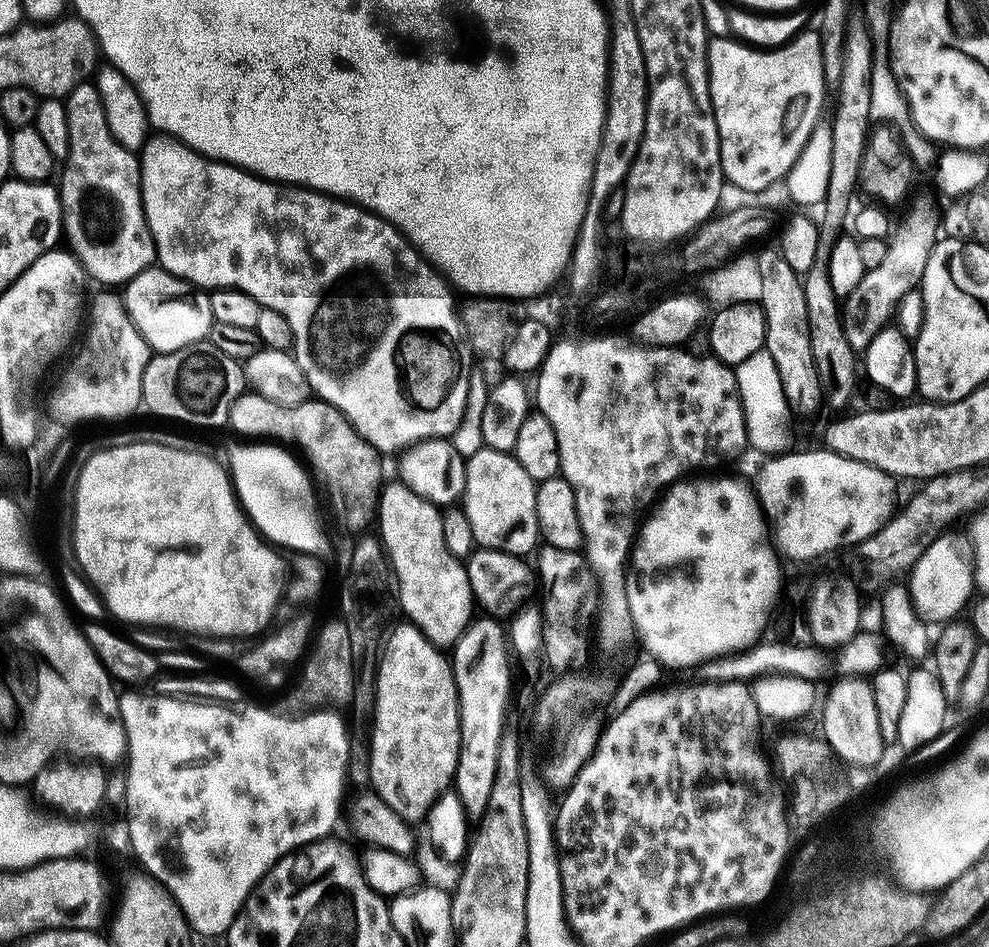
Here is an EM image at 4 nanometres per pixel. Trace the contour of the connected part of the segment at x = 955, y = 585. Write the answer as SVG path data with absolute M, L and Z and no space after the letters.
M943 534L930 542L925 553L913 565L906 580L906 587L912 596L912 604L916 608L916 613L923 616L928 622L933 622L932 620L940 620L939 622L955 621L959 617L956 615L964 607L965 611L973 599L973 565L970 563L969 557L968 560L964 557L963 550L949 536Z

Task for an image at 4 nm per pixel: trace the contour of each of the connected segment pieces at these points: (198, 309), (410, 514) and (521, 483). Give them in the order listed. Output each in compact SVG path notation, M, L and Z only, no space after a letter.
M159 266L142 270L133 280L123 285L122 299L129 318L156 354L199 345L214 323L209 293L190 290L182 278Z
M403 482L383 485L378 509L379 539L390 561L395 583L400 584L400 604L409 621L430 643L455 645L474 619L474 601L467 567L461 557L446 550L442 538L442 512L437 505L414 494Z
M480 446L472 457L468 456L464 469L466 486L462 507L466 518L470 518L470 530L474 530L477 545L511 556L531 557L541 543L536 509L537 481L522 470L512 452L487 446Z

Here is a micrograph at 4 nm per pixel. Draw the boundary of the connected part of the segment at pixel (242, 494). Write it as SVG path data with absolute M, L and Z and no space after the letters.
M272 442L236 443L240 444L234 444L230 448L228 469L237 499L240 501L241 508L245 511L245 515L252 521L253 527L269 543L281 549L288 548L290 552L315 556L317 558L325 558L324 556L330 555L332 546L320 524L316 510L316 498L314 496L316 488L307 469L302 464L301 466L298 464L299 459L285 447Z

